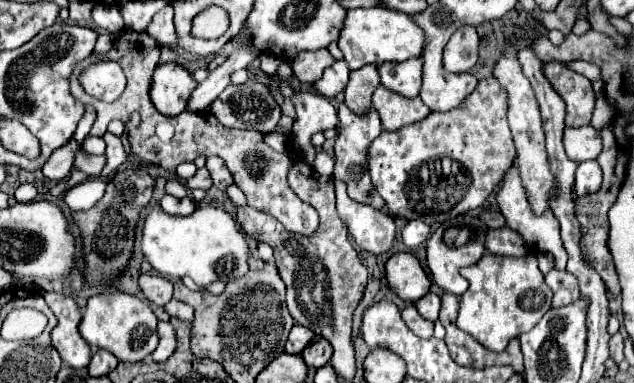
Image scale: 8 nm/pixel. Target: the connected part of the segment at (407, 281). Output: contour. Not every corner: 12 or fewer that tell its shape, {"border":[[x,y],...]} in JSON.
{"border":[[412,253],[386,261],[388,287],[408,303],[430,289]]}

